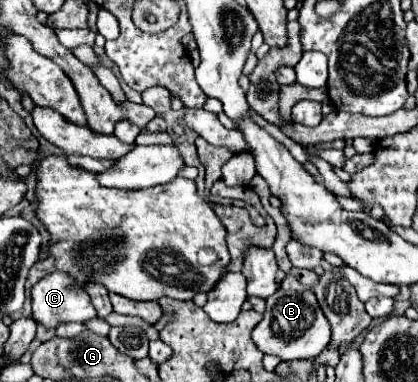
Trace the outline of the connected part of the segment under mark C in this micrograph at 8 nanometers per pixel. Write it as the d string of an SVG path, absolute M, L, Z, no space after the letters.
M51 273L31 291L33 319L45 327L57 327L65 321L87 321L97 317L87 291L69 273Z

